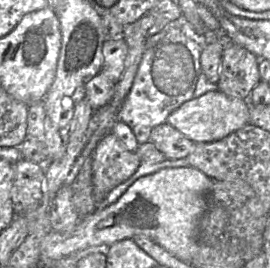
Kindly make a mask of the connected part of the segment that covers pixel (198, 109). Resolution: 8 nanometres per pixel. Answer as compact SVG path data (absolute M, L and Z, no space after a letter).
M217 89L183 103L168 116L166 122L195 143L213 142L249 124L249 106L248 100L226 95Z

